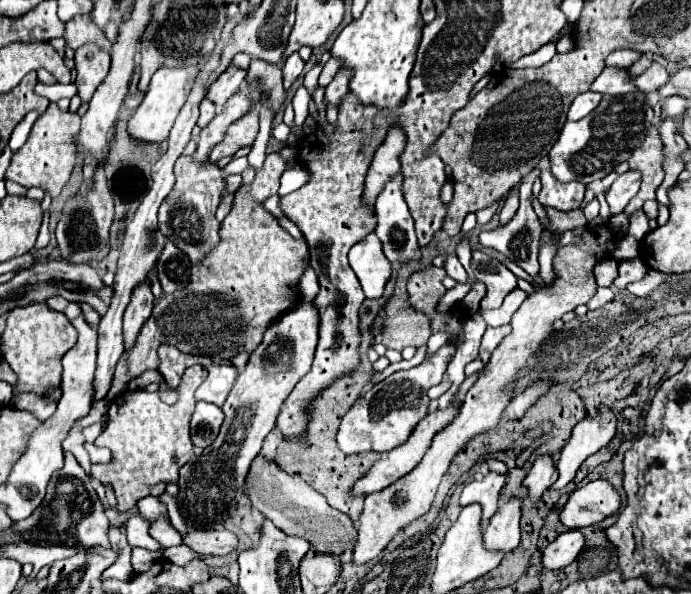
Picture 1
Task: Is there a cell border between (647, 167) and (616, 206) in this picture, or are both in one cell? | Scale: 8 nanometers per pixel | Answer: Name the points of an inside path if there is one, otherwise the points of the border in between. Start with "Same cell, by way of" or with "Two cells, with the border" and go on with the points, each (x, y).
Two cells, with the border (623, 213), (625, 211), (626, 205), (633, 199), (633, 196), (637, 195), (637, 192), (640, 188), (640, 174), (637, 171), (630, 171)

